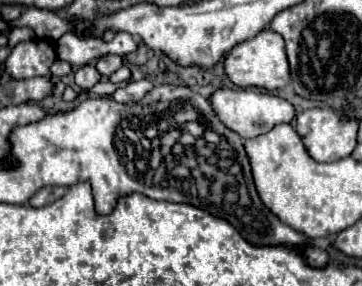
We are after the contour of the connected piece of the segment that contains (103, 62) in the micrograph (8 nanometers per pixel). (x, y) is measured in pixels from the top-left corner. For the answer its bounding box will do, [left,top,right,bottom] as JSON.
[96,54,122,76]

